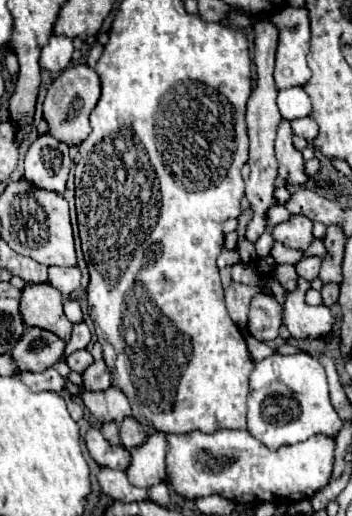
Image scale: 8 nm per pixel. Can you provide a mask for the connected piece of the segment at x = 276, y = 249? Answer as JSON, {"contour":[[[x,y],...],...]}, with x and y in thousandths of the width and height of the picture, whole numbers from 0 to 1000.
{"contour":[[[781,471],[781,475],[776,475],[770,494],[781,498],[781,506],[787,506],[787,510],[827,510],[827,514],[838,514],[838,510],[861,498],[861,490],[855,490],[855,486],[815,483],[815,479],[804,479],[798,471]]]}

